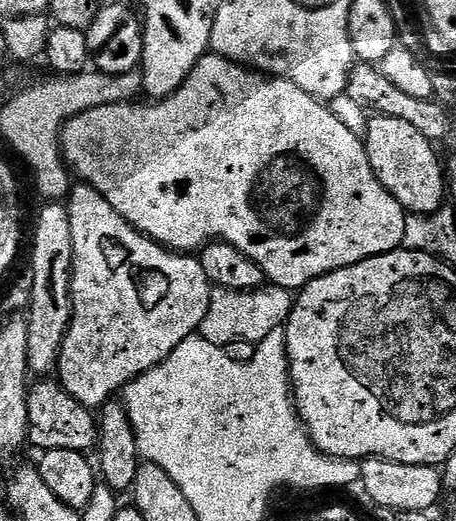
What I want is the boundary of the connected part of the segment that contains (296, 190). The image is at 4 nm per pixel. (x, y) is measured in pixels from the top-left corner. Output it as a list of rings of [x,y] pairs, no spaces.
[[[207,53],[192,69],[192,73],[166,99],[157,101],[131,101],[93,107],[83,115],[68,120],[62,128],[62,154],[69,170],[78,175],[83,184],[95,187],[97,191],[140,233],[157,241],[161,247],[169,251],[198,253],[208,243],[221,241],[240,249],[254,264],[266,274],[273,286],[287,289],[301,289],[308,286],[316,277],[332,273],[336,269],[344,269],[348,265],[356,265],[365,259],[377,255],[387,255],[390,251],[399,250],[403,246],[404,225],[408,214],[402,206],[380,185],[372,165],[368,161],[365,142],[352,129],[347,129],[342,122],[330,112],[323,100],[304,93],[292,81],[267,77],[253,69],[247,69],[237,63],[222,58],[221,55]]]

